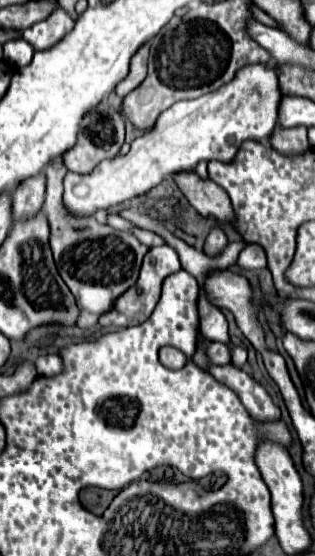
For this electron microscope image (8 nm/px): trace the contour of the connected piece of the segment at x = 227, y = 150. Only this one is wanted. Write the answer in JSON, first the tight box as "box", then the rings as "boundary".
{"box":[64,64,280,218],"boundary":[[[256,64],[238,70],[238,76],[230,84],[224,84],[222,88],[196,100],[180,100],[172,104],[166,112],[162,112],[154,130],[132,142],[128,154],[104,160],[90,174],[68,172],[64,178],[64,208],[76,218],[94,216],[100,208],[110,210],[126,200],[146,194],[168,176],[192,172],[198,162],[218,160],[230,164],[242,142],[270,142],[278,118],[278,100],[280,92],[276,68]]]}

